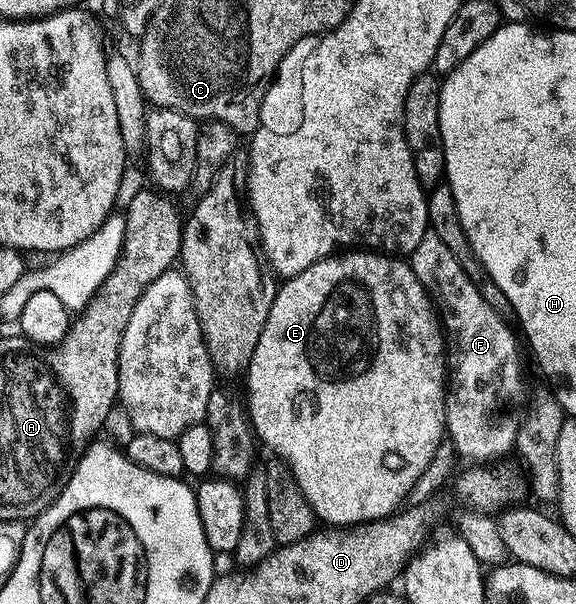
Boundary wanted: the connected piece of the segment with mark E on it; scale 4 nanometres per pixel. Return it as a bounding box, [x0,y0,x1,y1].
[245,250,447,526]

